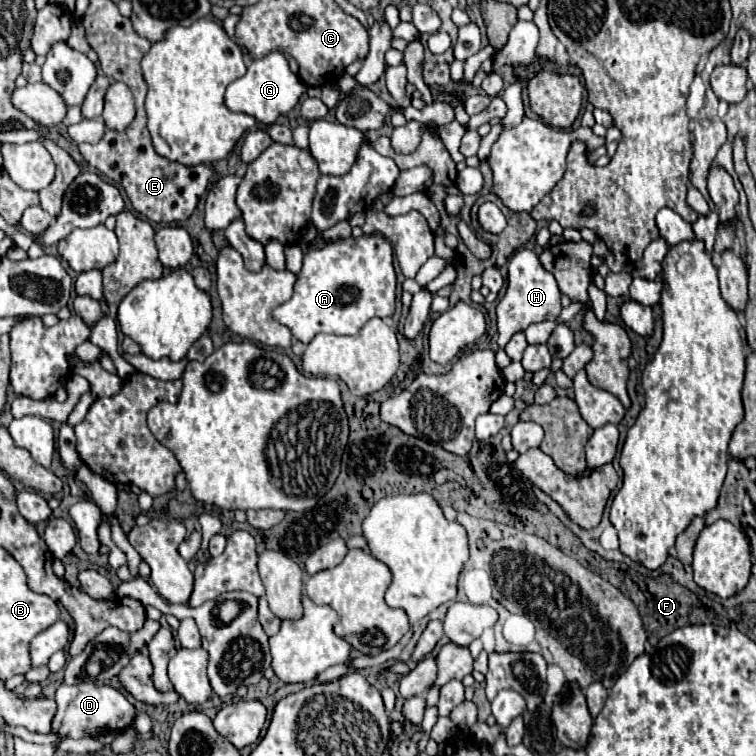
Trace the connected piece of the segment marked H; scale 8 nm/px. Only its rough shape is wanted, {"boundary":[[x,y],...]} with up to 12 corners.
{"boundary":[[531,249],[511,255],[497,344],[557,319],[557,281]]}

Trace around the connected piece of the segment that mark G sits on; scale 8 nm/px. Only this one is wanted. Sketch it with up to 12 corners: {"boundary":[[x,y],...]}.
{"boundary":[[273,51],[229,83],[225,105],[273,125],[307,85]]}

